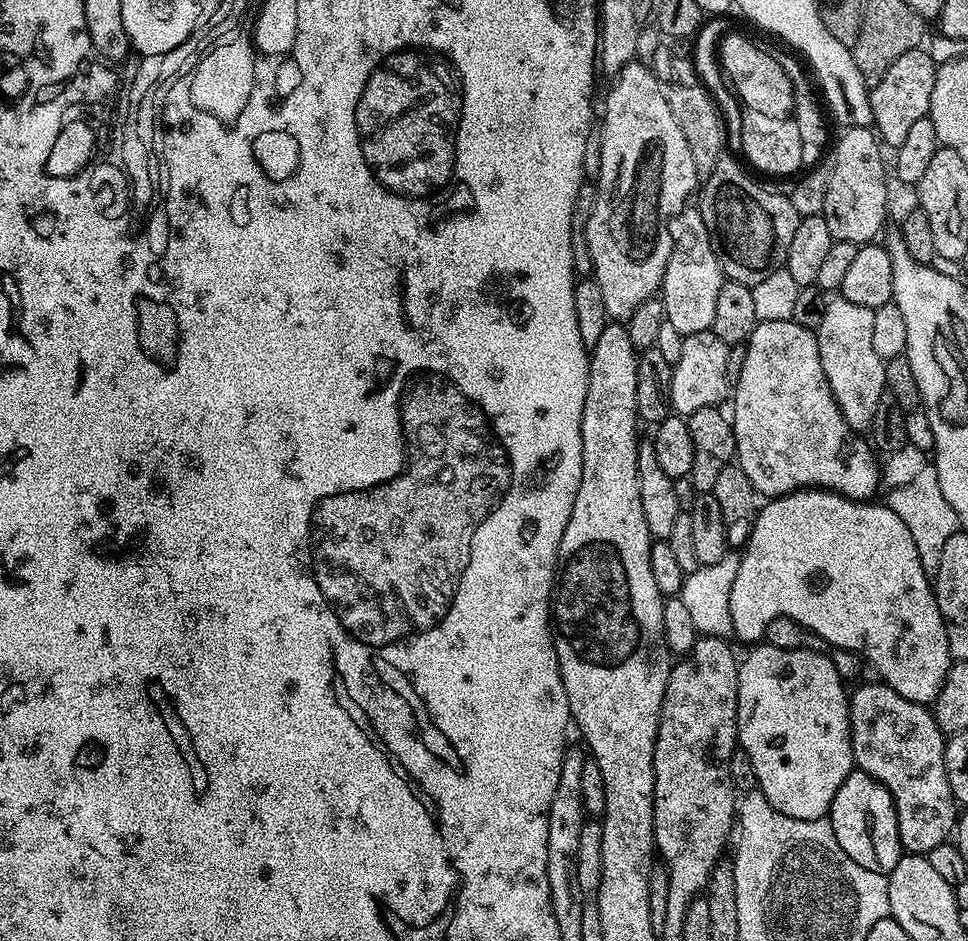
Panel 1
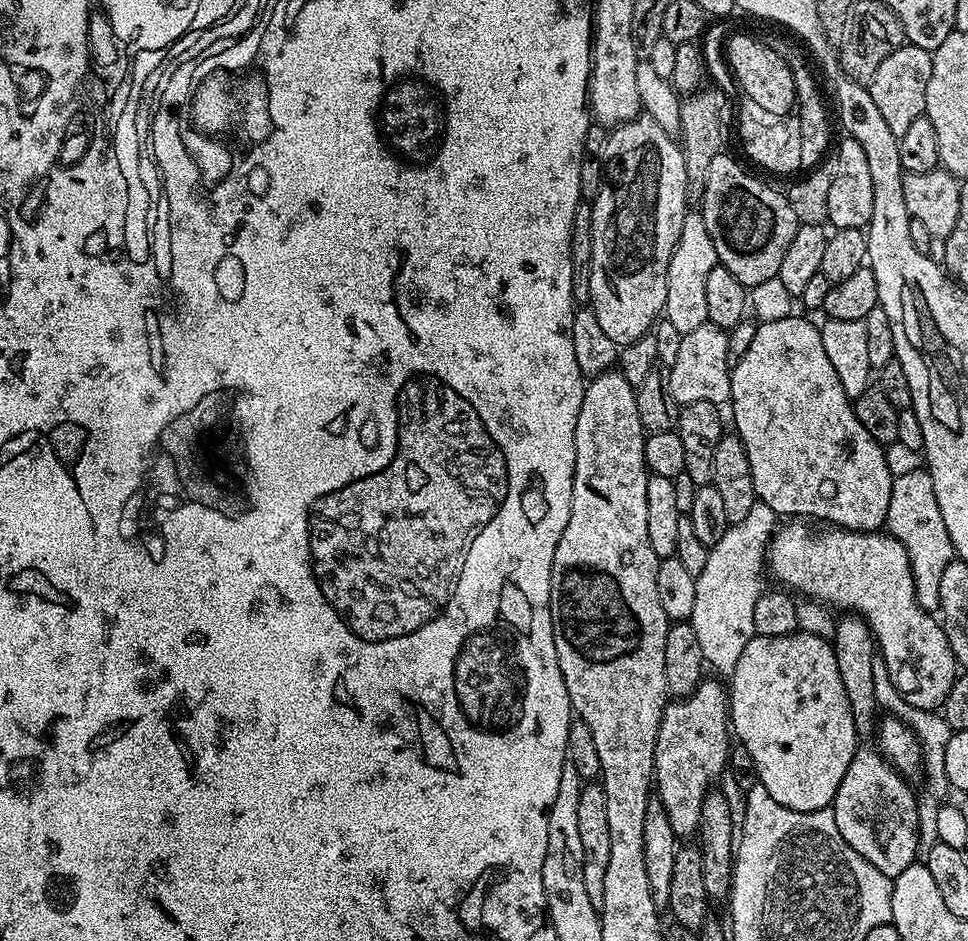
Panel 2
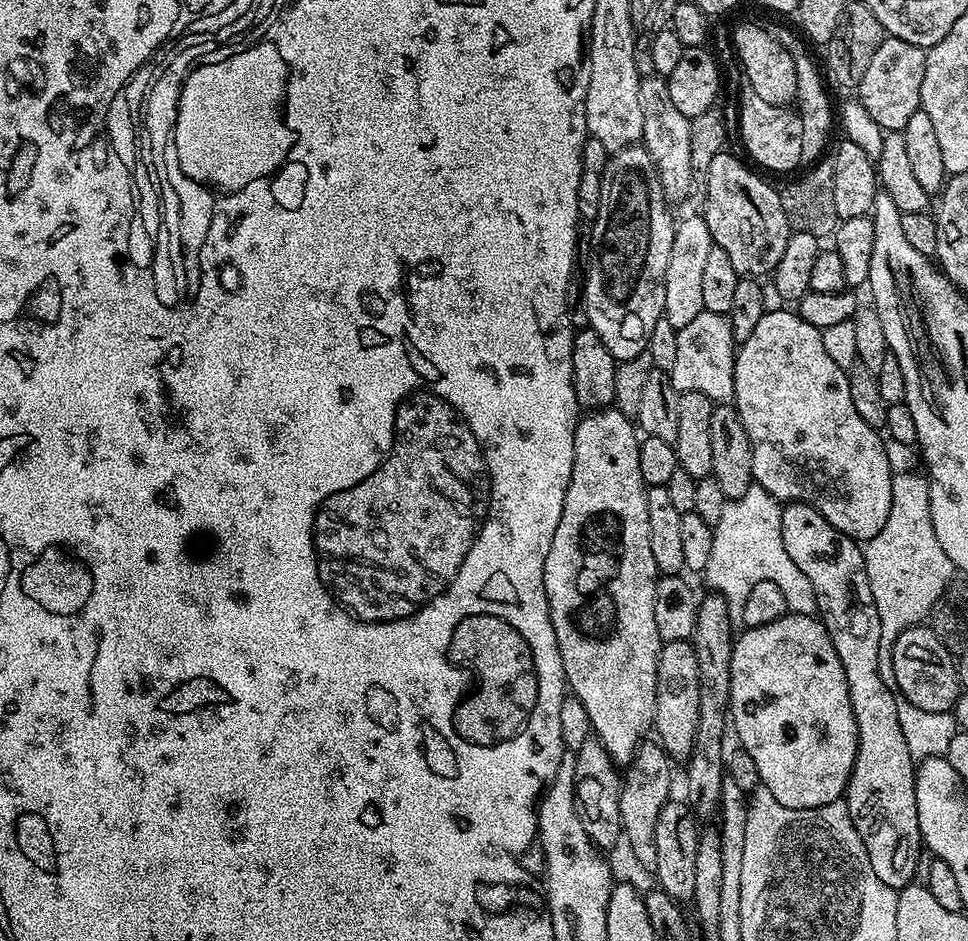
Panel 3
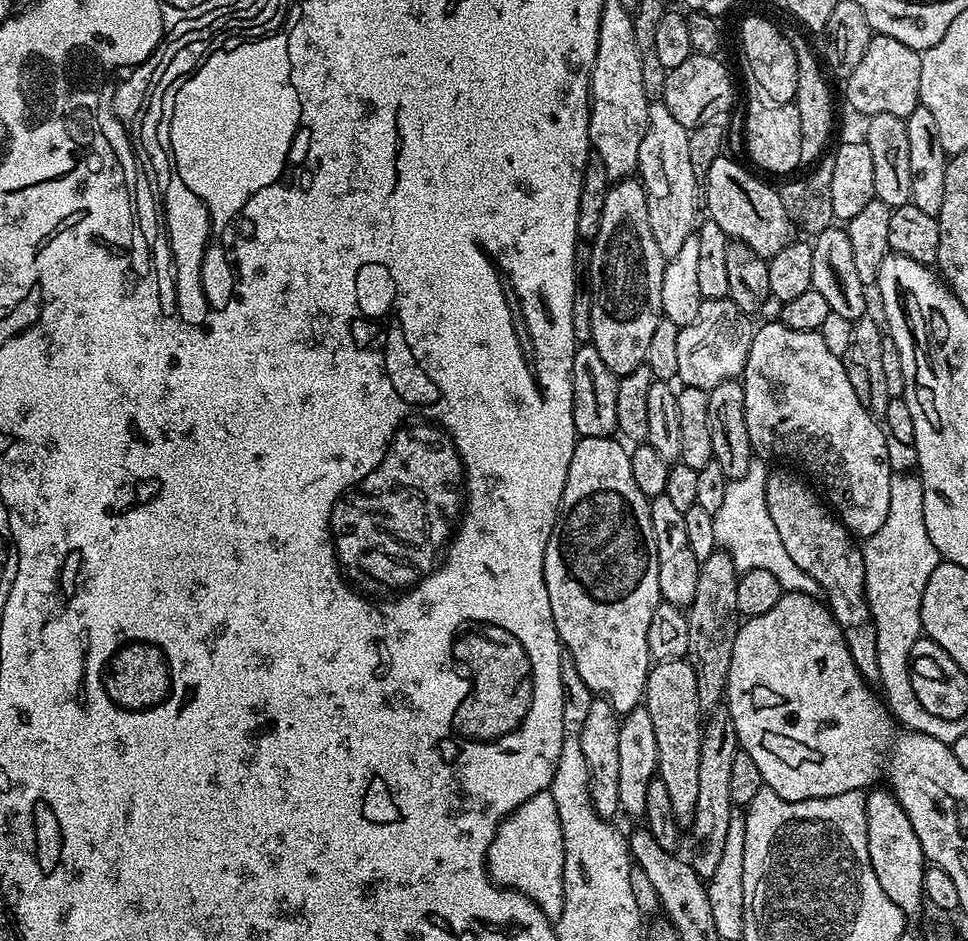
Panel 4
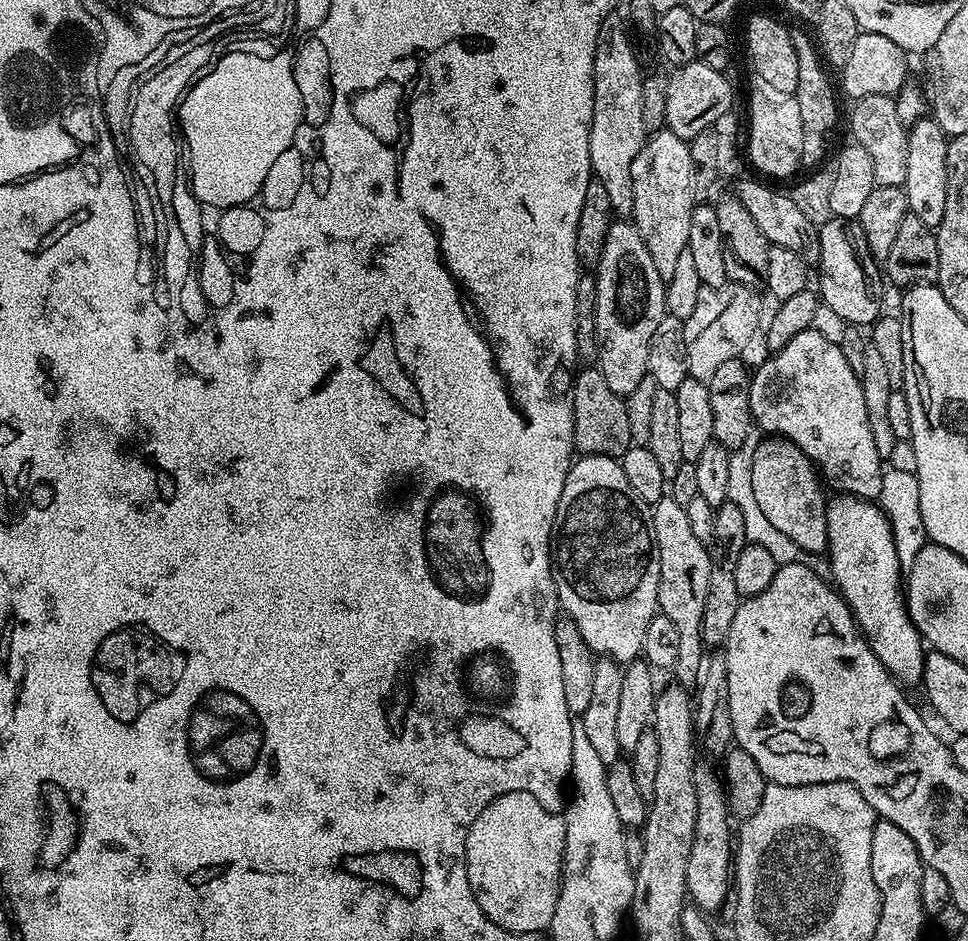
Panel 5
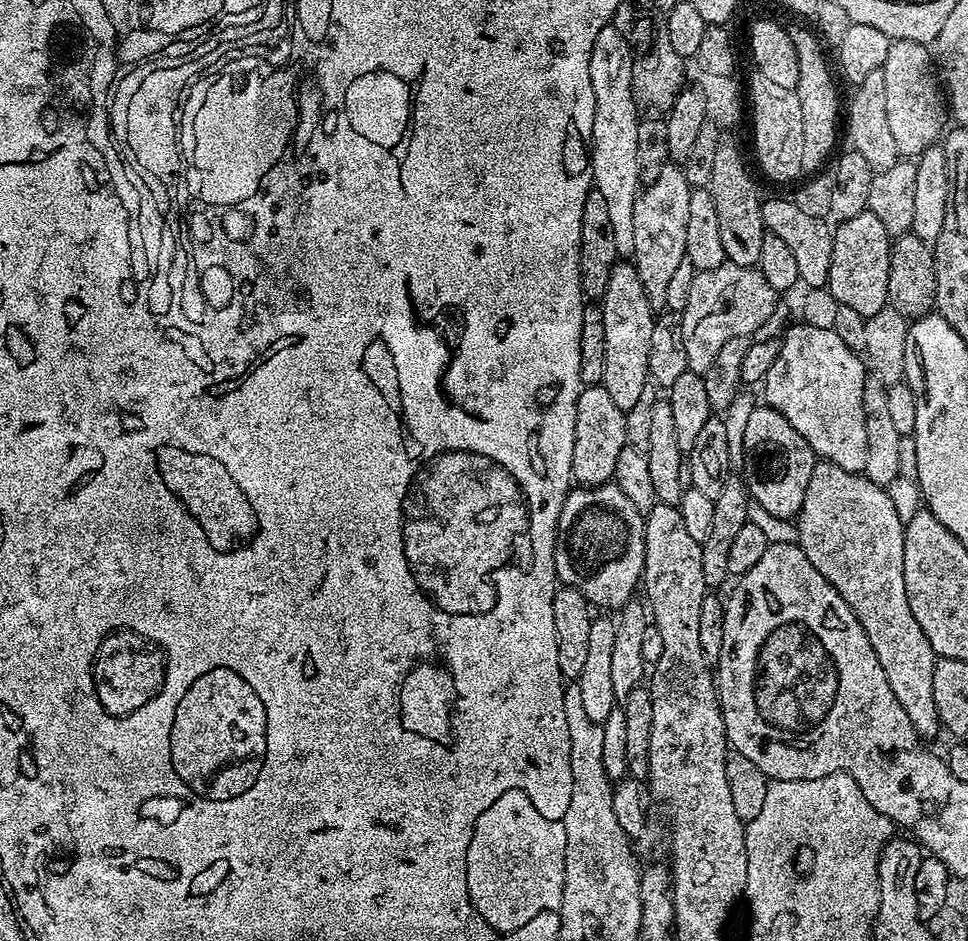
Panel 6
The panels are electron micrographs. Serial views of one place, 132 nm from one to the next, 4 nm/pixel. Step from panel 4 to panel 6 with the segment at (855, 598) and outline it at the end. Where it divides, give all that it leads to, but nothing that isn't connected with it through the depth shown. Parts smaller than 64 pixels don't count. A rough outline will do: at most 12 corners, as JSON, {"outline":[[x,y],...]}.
{"outline":[[778,410],[747,421],[742,479],[776,519],[802,510],[816,452]]}

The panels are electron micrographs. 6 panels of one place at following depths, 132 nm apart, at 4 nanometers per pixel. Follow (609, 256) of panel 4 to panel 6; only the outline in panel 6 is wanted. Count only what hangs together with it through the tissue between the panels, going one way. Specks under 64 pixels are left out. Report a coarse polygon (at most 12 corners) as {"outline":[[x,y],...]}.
{"outline":[[635,263],[600,304],[604,389],[628,412],[649,387],[656,316]]}

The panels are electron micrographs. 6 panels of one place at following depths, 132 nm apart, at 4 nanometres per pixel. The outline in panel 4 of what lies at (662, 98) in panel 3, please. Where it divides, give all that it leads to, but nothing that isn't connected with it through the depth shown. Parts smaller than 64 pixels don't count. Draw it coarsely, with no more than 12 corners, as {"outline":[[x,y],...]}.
{"outline":[[648,105],[638,150],[650,234],[665,261],[698,227],[689,129]]}

